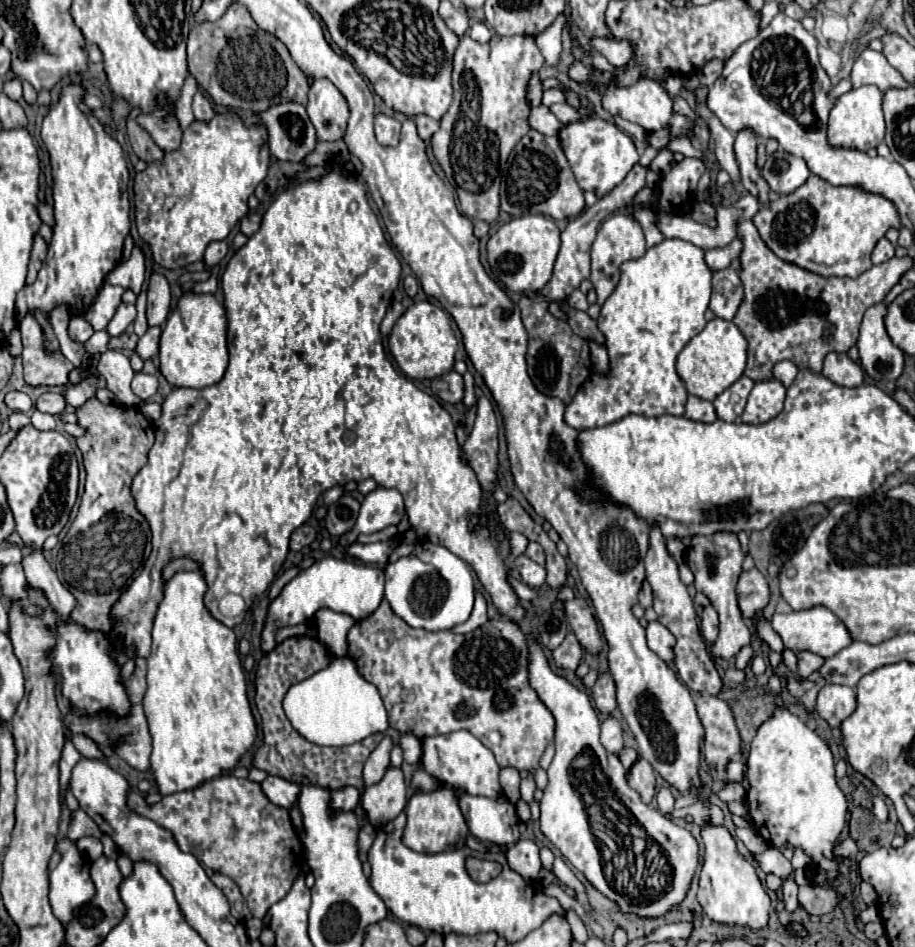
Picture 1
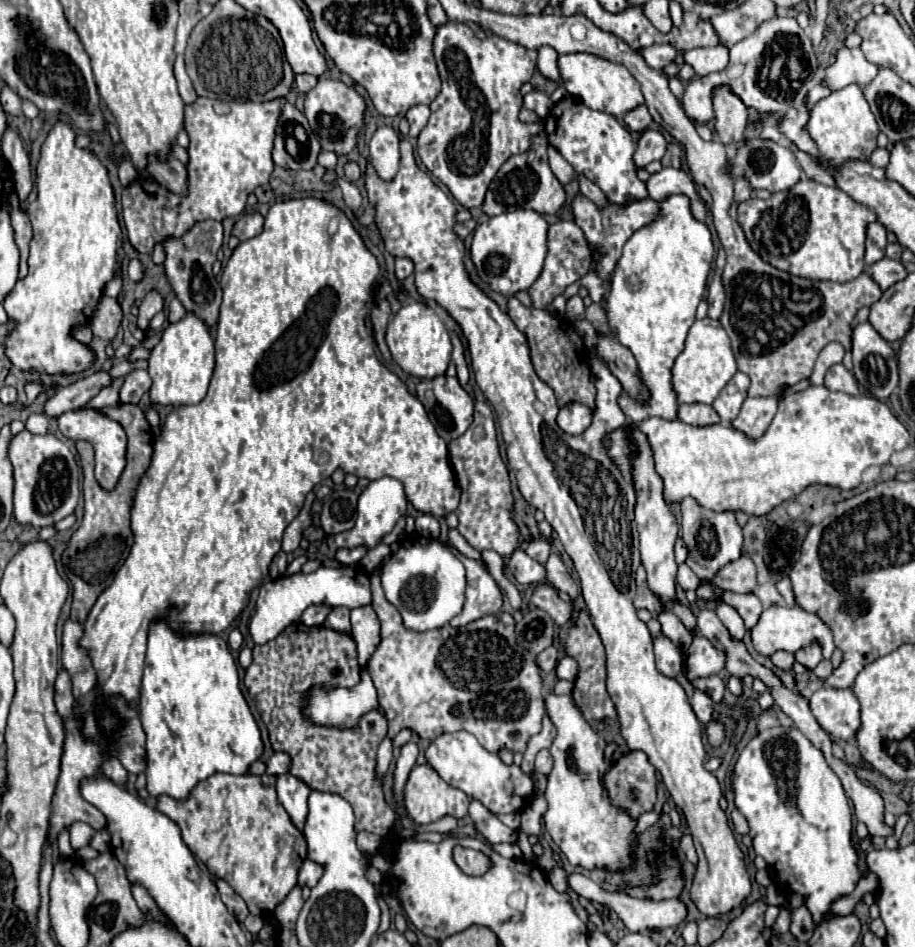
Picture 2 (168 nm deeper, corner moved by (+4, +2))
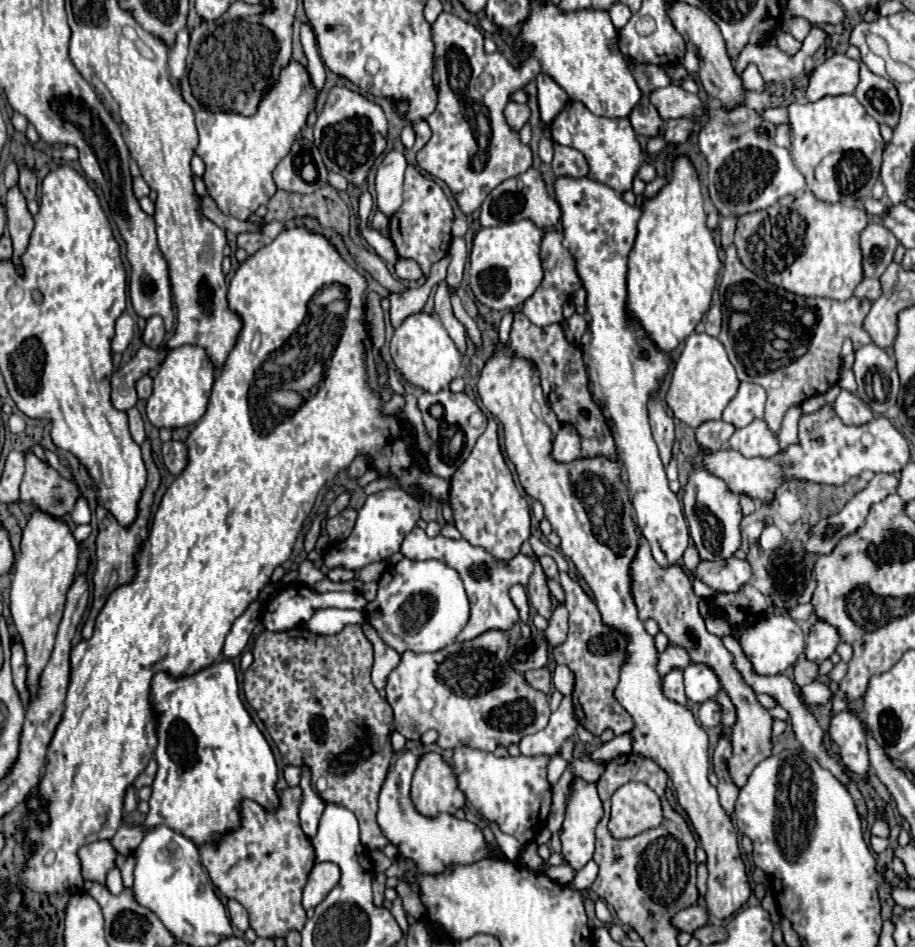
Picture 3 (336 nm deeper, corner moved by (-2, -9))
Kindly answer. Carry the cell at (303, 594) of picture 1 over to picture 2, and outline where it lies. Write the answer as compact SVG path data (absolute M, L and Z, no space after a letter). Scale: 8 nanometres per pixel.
M320 567L310 575L304 575L304 573L284 575L280 579L272 579L260 585L256 613L250 621L250 635L254 643L262 645L266 641L272 641L282 629L286 629L286 625L300 621L302 611L310 605L356 609L356 607L368 605L370 601L372 601L370 581L368 581L368 575L360 567L346 567L346 569Z

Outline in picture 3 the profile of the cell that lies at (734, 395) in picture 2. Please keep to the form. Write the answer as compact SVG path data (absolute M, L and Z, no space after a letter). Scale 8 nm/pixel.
M742 382L738 388L738 394L724 408L722 420L736 426L736 428L744 428L754 418L762 418L764 402L766 402L766 390L764 388L760 388L758 384Z

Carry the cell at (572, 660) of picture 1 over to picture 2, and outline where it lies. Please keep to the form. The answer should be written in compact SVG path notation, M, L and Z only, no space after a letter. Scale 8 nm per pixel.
M552 645L550 649L544 649L542 653L536 655L536 665L538 665L544 673L554 671L556 663L558 663L558 649L556 649L554 645Z

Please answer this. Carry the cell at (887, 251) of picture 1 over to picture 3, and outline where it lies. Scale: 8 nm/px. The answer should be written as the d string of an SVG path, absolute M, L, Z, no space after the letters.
M870 222L860 234L860 246L864 256L864 276L878 278L892 262L898 240L882 224Z

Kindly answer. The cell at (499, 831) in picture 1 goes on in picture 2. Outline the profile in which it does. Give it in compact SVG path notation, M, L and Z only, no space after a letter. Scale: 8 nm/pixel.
M470 801L470 817L476 829L486 837L488 843L516 843L518 831L506 827L492 811L488 811L480 801Z

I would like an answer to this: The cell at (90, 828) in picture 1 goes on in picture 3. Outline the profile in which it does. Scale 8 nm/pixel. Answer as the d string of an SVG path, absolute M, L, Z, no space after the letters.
M98 840L98 842L82 846L78 850L78 858L82 866L82 878L104 884L106 872L114 868L116 852L108 840Z

